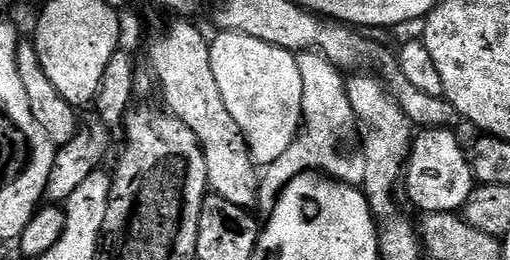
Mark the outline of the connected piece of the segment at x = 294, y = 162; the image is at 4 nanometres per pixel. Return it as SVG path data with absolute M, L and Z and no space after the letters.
M300 52L296 55L295 61L297 62L297 70L301 70L303 118L299 134L295 137L293 146L289 146L289 150L285 150L285 154L281 154L281 158L277 158L277 162L266 165L266 168L262 171L256 205L258 211L261 210L263 212L262 215L265 216L270 215L272 209L275 208L278 197L283 192L285 185L293 182L293 178L297 178L302 172L322 170L324 173L330 174L332 177L352 186L362 185L365 178L365 162L367 160L363 157L362 151L356 150L360 134L355 123L353 106L349 106L347 80L344 73L340 69L333 67L319 52Z

